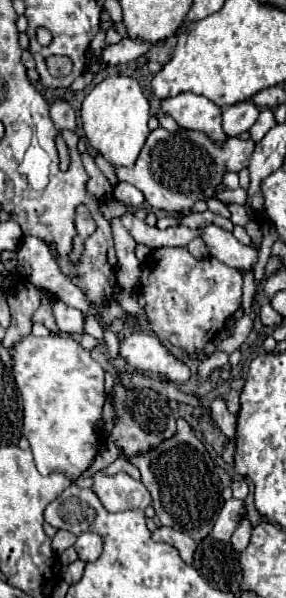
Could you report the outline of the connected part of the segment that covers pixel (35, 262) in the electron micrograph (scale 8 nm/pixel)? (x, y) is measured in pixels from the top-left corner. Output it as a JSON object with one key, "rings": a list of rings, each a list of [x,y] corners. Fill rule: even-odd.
{"rings":[[[31,235],[25,237],[19,249],[19,261],[25,263],[25,267],[29,269],[29,281],[37,289],[49,291],[55,299],[77,307],[83,313],[89,311],[89,303],[83,291],[67,275],[63,275],[49,247],[41,239],[35,239]]]}

